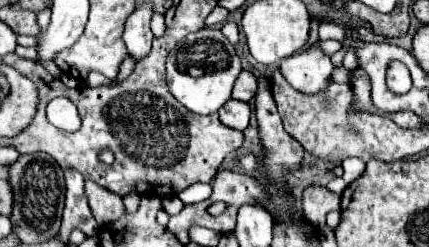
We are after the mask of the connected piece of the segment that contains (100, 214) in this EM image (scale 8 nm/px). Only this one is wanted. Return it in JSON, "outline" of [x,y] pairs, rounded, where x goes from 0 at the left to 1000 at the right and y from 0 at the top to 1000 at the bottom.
{"outline":[[[200,737],[200,785],[210,850],[228,899],[228,915],[247,915],[247,899],[270,899],[289,866],[284,802],[270,785],[256,785],[252,769],[238,769],[219,737]]]}

